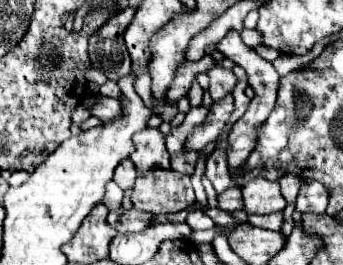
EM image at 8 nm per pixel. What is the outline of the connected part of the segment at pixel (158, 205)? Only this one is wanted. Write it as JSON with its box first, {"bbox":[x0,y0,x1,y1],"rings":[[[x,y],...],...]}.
{"bbox":[130,168,196,214],"rings":[[[168,168],[168,170],[148,170],[146,174],[138,174],[130,200],[136,210],[146,210],[152,214],[168,214],[168,212],[178,212],[182,208],[188,208],[196,198],[190,184],[190,176]]]}

